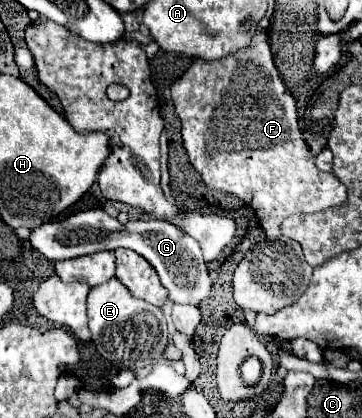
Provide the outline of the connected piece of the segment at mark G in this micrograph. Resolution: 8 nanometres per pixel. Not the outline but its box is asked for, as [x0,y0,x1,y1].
[29,209,211,305]

